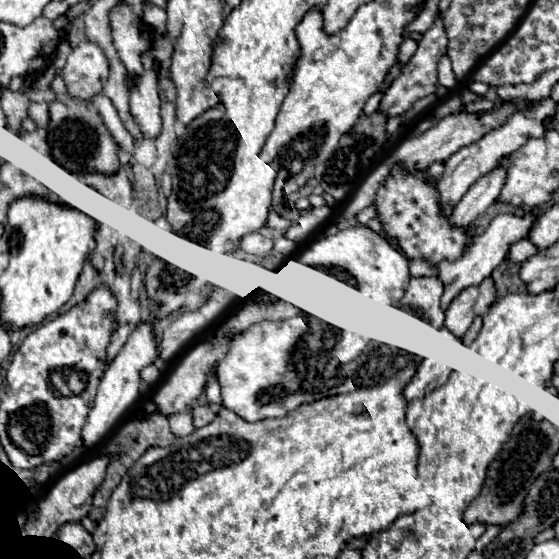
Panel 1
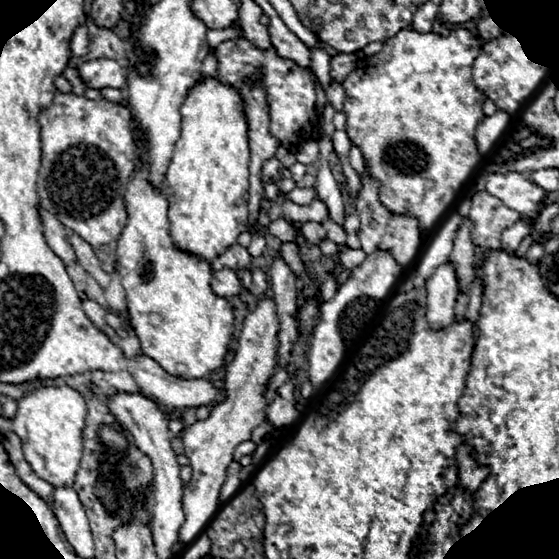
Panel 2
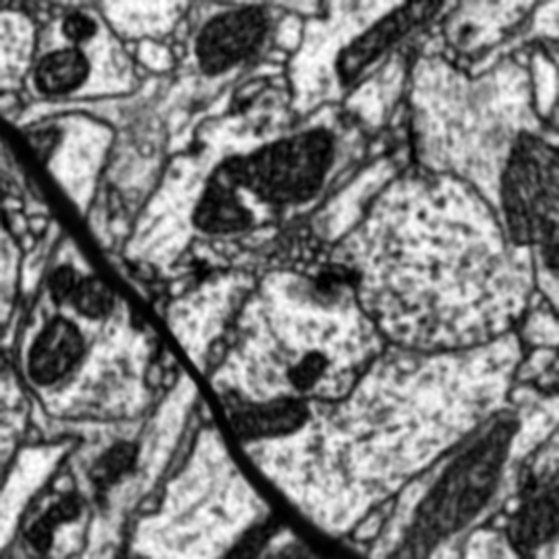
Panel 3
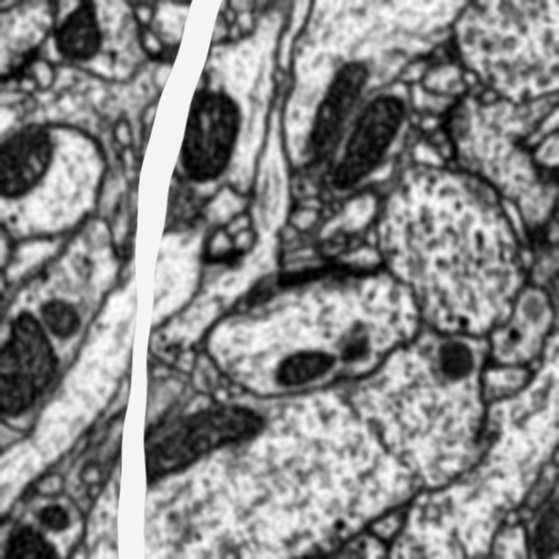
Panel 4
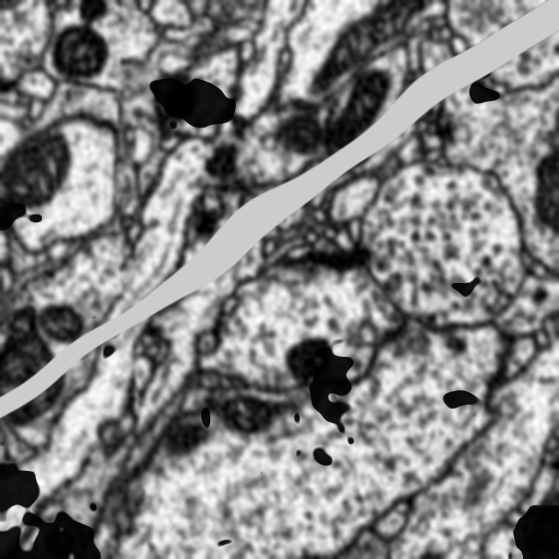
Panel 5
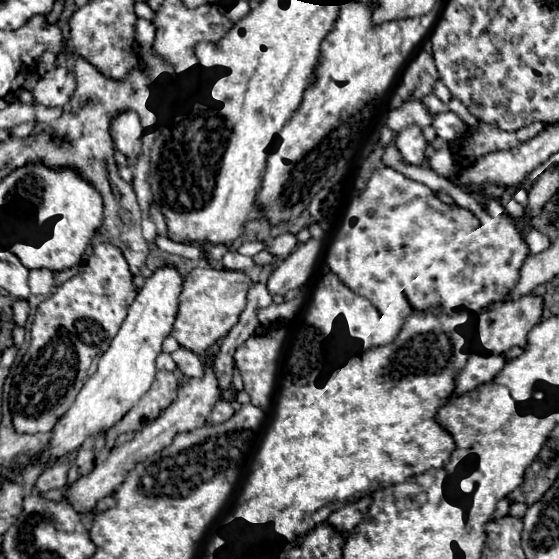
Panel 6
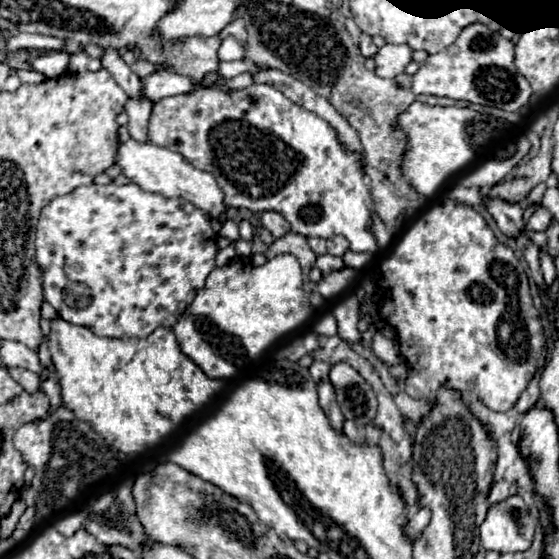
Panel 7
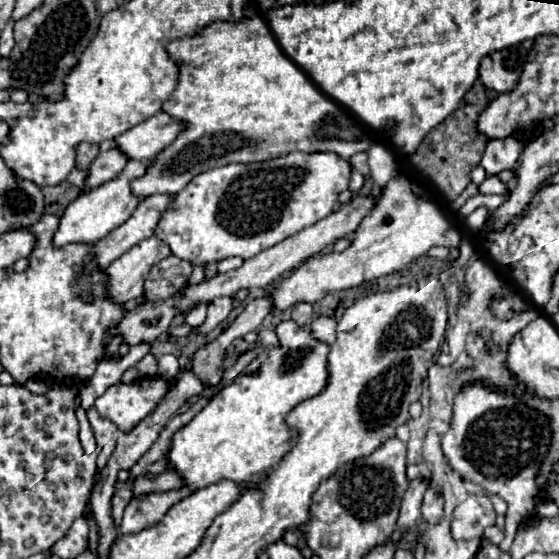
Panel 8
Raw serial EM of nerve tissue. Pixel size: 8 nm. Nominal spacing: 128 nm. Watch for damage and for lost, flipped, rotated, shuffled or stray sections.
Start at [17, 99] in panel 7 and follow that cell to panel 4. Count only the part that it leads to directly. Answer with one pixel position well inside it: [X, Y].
[487, 135]

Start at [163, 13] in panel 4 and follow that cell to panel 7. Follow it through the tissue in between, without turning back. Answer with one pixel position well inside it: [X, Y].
[392, 60]

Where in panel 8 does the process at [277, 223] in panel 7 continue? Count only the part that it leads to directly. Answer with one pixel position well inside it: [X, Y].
[290, 334]

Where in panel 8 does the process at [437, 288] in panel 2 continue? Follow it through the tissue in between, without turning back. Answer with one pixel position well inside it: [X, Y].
[143, 141]

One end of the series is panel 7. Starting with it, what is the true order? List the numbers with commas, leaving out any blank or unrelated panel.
7, 3, 5, 4, 6, 1, 8, 2

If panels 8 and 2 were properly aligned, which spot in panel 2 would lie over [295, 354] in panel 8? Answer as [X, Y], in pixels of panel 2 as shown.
[230, 223]

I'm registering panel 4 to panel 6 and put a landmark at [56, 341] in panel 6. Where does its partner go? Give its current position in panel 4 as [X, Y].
[23, 342]

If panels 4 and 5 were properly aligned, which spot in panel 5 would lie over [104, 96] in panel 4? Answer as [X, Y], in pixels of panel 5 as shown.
[104, 107]

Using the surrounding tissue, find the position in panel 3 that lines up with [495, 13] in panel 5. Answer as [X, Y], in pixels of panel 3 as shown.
[476, 28]

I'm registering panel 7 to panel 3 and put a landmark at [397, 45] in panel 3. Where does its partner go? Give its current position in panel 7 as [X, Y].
[137, 63]

